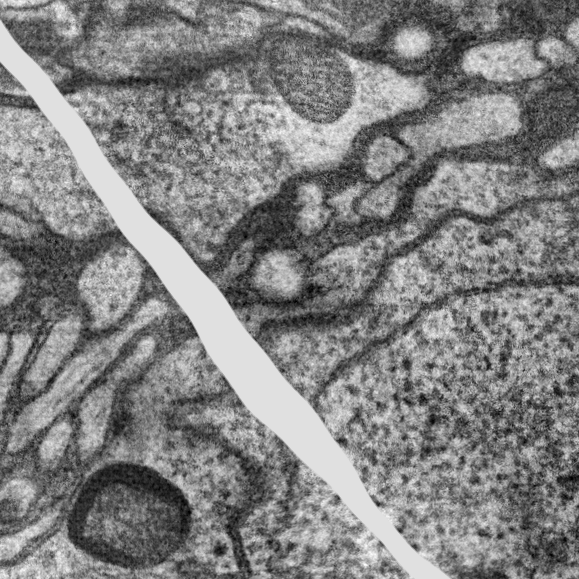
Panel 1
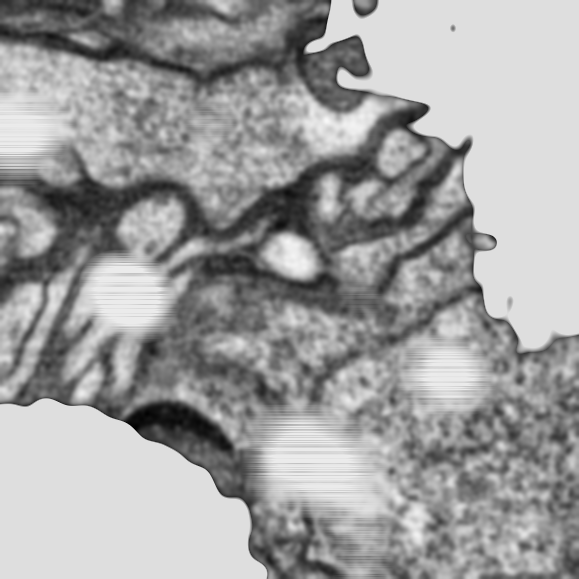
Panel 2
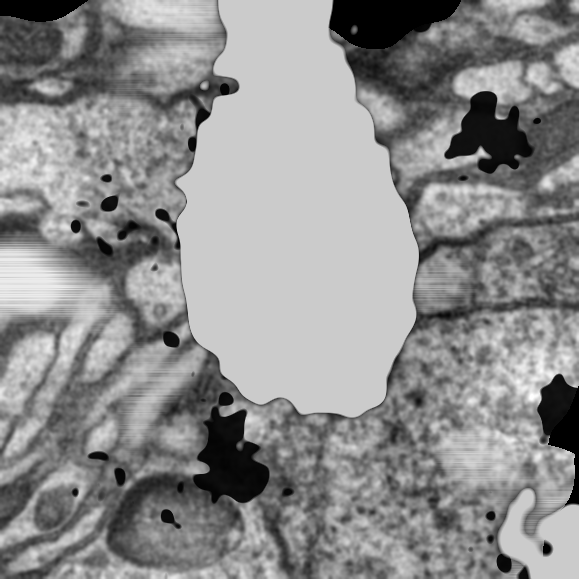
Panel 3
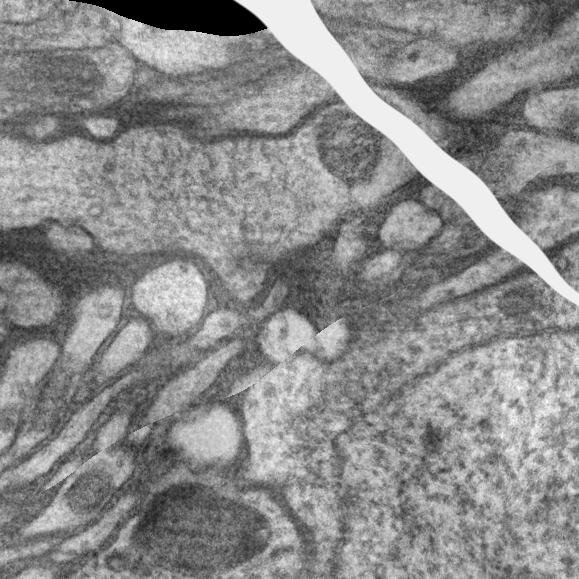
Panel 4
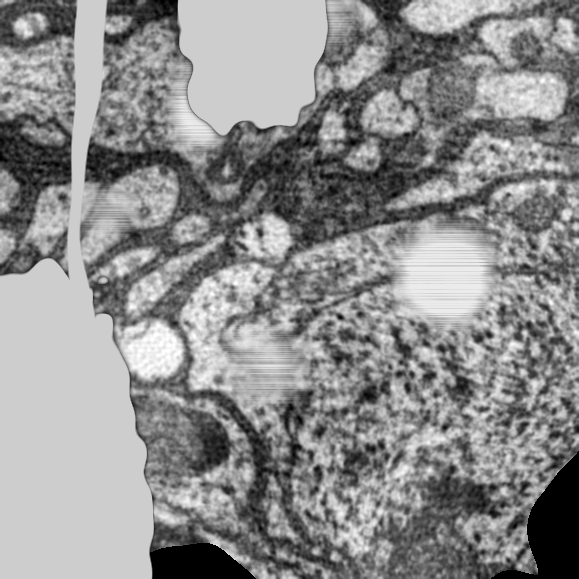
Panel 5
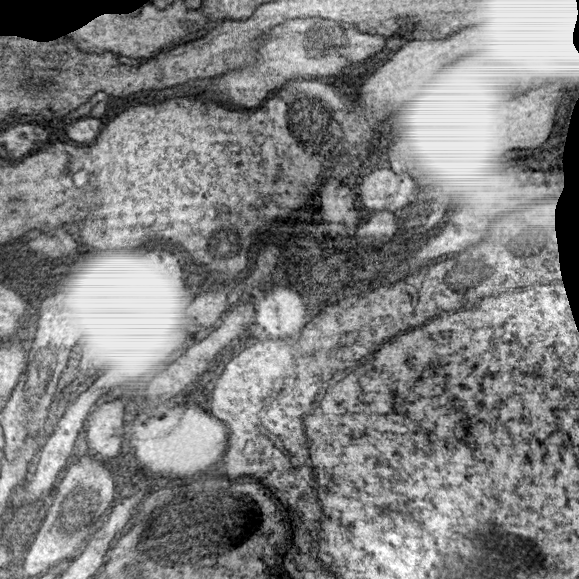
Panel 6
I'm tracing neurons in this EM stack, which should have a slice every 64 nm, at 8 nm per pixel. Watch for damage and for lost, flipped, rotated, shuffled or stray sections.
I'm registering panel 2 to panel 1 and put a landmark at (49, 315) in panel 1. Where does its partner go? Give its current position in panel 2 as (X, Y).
(84, 264)

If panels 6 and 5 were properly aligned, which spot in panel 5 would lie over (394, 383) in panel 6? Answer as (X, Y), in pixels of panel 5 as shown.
(398, 319)

